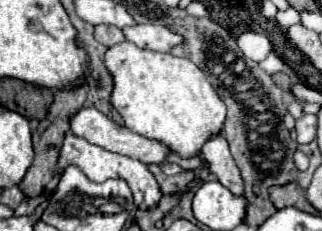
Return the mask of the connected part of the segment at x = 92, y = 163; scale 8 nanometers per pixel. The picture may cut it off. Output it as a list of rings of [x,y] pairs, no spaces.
[[[67,134],[65,142],[63,142],[61,150],[59,150],[57,166],[61,170],[61,168],[65,168],[69,164],[75,164],[77,168],[81,168],[83,174],[89,180],[93,180],[93,182],[105,182],[109,178],[123,178],[129,184],[129,188],[133,192],[133,198],[135,198],[135,204],[137,204],[139,210],[155,210],[159,206],[159,200],[163,196],[163,192],[159,188],[159,182],[149,172],[149,168],[143,162],[139,162],[139,160],[133,160],[133,158],[117,154],[117,152],[109,152],[109,150],[105,150],[101,146],[95,146],[95,144],[87,142],[85,138],[79,138],[75,134]]]

